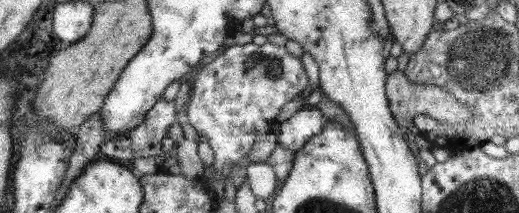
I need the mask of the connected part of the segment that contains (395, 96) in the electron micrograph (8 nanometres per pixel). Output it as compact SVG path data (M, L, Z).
M396 70L388 77L387 97L390 101L391 112L405 131L406 128L413 127L413 121L419 115L433 117L438 121L442 121L442 123L448 123L448 125L465 123L467 119L473 117L473 109L468 105L461 104L443 87L439 88L430 84L417 84L412 80L408 80L407 75L403 71Z

